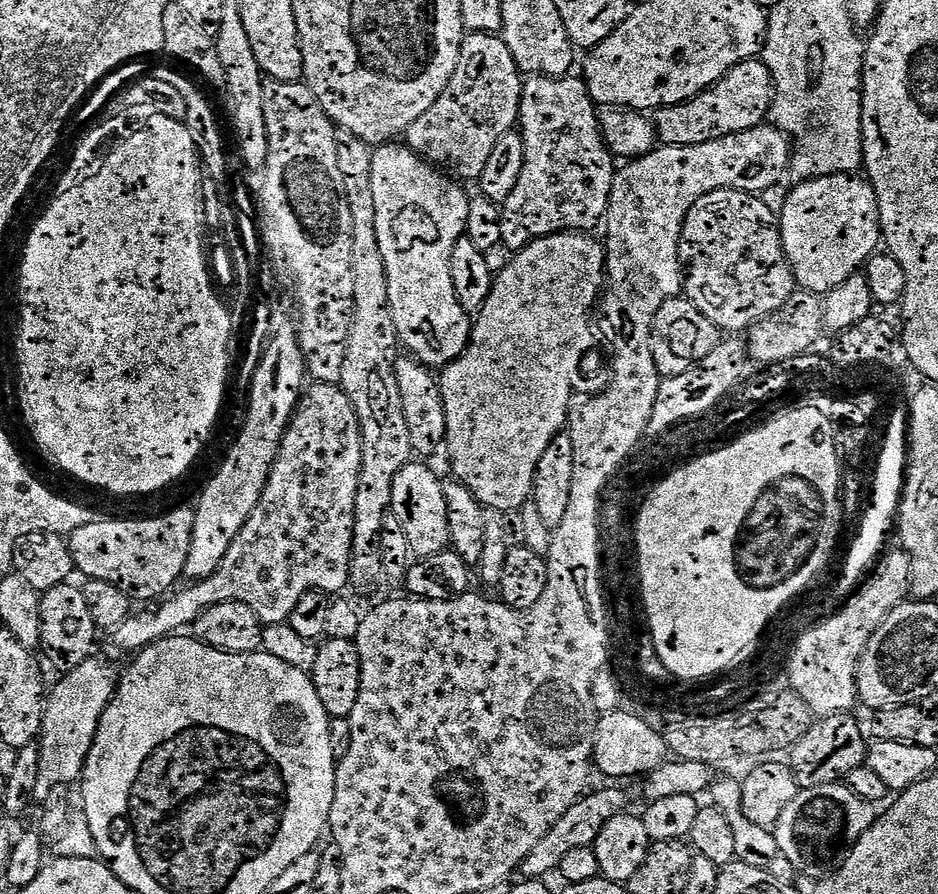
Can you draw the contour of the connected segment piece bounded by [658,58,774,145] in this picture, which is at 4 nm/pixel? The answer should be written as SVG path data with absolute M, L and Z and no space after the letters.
M759 59L740 62L719 84L693 96L687 103L661 111L658 136L665 145L696 145L718 136L749 133L759 129L768 107L774 104L770 70Z

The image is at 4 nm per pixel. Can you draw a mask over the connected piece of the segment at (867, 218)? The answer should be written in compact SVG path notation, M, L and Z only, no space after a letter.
M865 180L862 184L848 184L848 188L840 188L840 192L828 192L828 196L820 196L820 200L808 200L808 204L792 208L792 212L788 212L788 220L779 220L780 233L784 238L784 253L796 272L795 280L801 289L812 294L834 291L849 276L859 273L877 255L876 247L882 244L880 213L876 211L879 205L880 200L872 200L872 185Z

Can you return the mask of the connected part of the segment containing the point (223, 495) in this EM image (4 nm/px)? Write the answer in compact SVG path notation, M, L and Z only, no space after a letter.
M284 336L280 344L291 348L280 356L276 384L250 384L252 401L248 404L248 417L244 420L244 429L236 440L236 445L228 452L224 465L216 472L216 477L204 488L200 496L200 505L195 505L196 521L192 531L192 545L188 551L187 575L193 581L201 581L221 570L221 564L230 555L235 536L251 521L259 509L264 487L272 474L272 467L280 454L280 443L284 433L302 399L304 368L306 359L300 350L301 337L292 340Z

